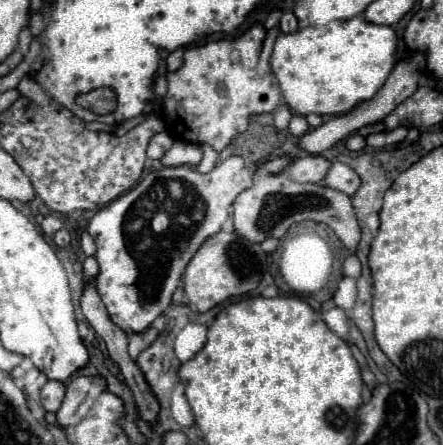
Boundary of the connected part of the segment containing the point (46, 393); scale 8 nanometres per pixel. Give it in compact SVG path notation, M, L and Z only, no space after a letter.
M47 381L47 385L41 389L41 403L47 411L57 411L61 407L61 401L65 397L65 385L61 381Z

